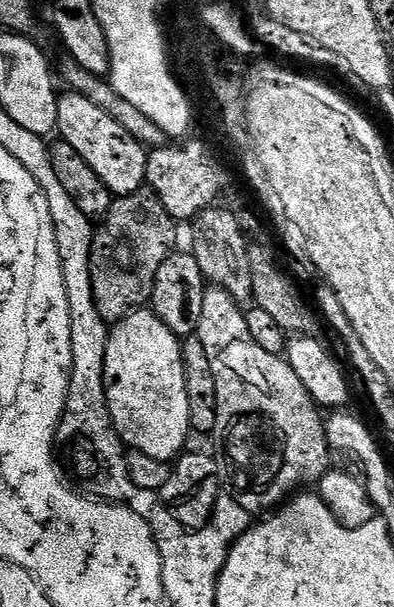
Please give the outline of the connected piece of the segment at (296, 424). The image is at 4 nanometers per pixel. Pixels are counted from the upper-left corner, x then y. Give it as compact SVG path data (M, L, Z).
M214 286L208 287L205 298L201 302L201 322L199 323L197 335L201 346L205 346L205 354L209 358L209 366L213 366L213 378L217 382L217 426L213 433L213 439L215 439L213 456L219 465L222 491L232 496L236 500L237 506L241 506L245 511L252 514L258 514L258 512L263 512L259 514L267 514L278 509L292 494L298 493L302 489L299 488L302 484L314 485L322 479L332 467L333 451L330 445L327 444L324 417L319 417L321 415L320 409L305 390L305 386L301 386L301 378L297 378L297 374L293 374L291 365L287 363L282 355L274 356L269 349L262 348L255 341L255 336L251 333L251 324L243 317L242 310L244 309L240 306L240 303L236 302L228 293L225 293L223 289Z

